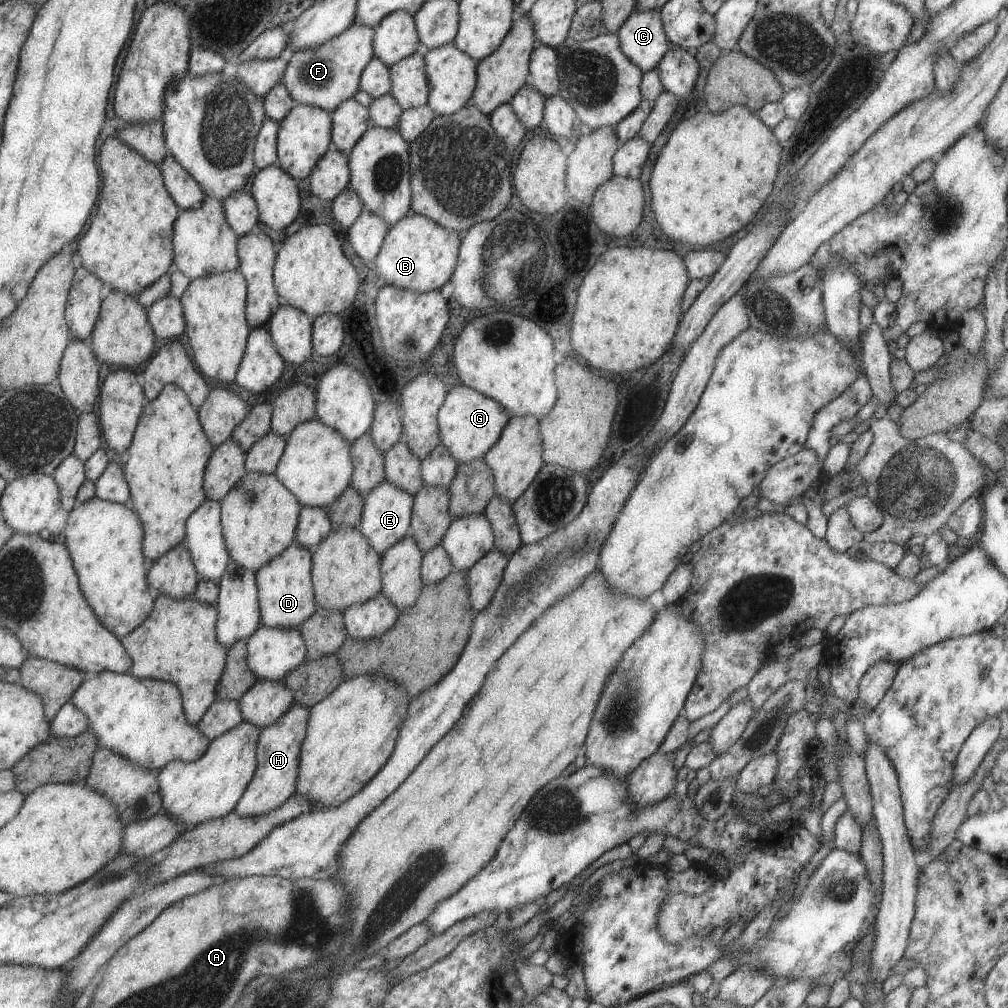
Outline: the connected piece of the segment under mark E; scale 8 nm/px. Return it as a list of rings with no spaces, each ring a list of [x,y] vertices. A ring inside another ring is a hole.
[[[385,479],[370,495],[364,498],[359,532],[367,539],[370,547],[380,556],[410,534],[414,498],[407,491]]]

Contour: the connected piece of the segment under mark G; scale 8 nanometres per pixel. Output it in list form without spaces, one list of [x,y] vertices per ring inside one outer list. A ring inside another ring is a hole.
[[[463,383],[460,386],[454,386],[449,389],[437,415],[442,446],[450,452],[458,464],[483,458],[498,442],[510,418],[506,408],[496,400],[464,386]]]

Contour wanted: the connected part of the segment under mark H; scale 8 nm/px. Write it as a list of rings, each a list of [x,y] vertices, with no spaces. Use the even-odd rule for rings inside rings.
[[[297,701],[276,723],[264,727],[257,743],[257,764],[254,777],[242,794],[234,812],[238,816],[262,816],[286,804],[297,791],[301,747],[306,739],[311,708]]]

